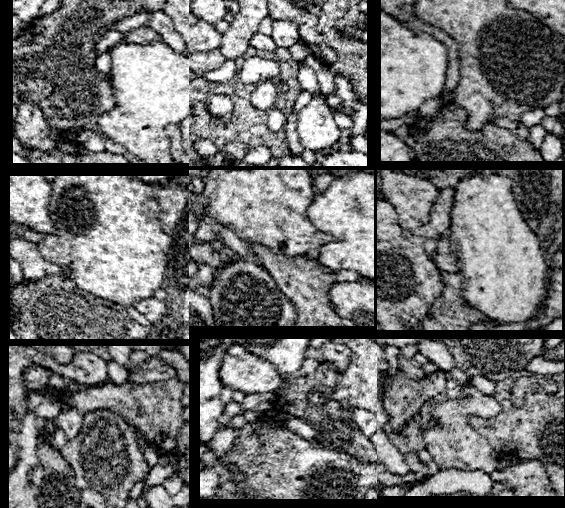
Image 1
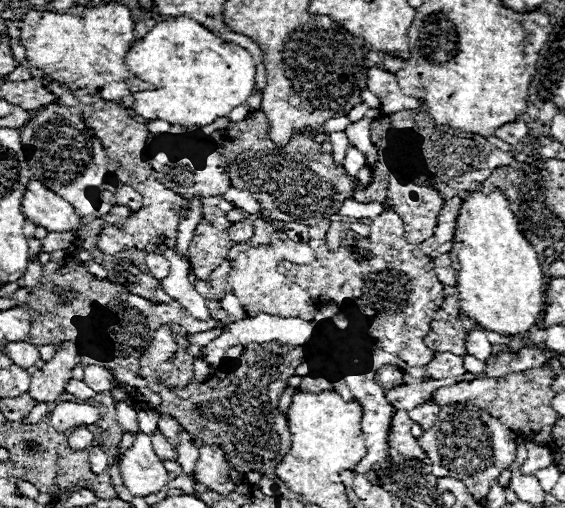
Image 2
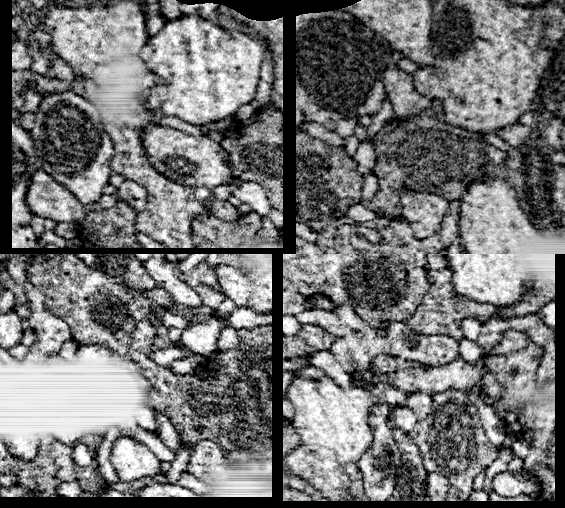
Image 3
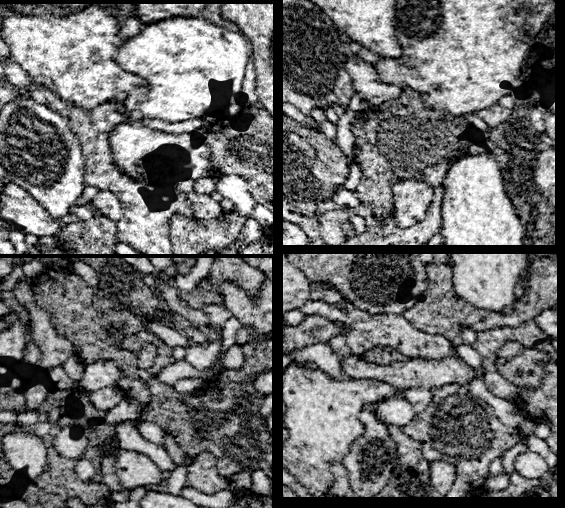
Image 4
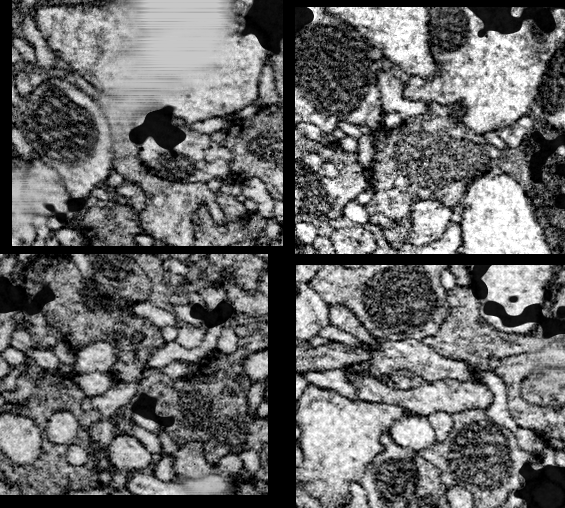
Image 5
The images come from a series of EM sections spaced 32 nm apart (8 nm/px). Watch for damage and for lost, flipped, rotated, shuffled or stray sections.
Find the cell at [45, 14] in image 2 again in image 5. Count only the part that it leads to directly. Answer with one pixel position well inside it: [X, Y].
[103, 43]

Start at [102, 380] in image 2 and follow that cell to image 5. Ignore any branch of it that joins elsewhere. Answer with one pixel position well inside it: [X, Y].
[101, 357]

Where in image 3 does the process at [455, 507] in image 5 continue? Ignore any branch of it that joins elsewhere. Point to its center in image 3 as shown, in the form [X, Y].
[439, 487]

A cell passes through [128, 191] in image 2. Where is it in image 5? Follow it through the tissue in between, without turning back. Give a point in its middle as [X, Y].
[132, 193]

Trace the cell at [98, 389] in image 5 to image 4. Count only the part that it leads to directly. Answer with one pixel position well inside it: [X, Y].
[104, 400]

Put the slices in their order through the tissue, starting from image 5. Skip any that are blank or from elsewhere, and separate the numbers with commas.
5, 4, 3, 1, 2

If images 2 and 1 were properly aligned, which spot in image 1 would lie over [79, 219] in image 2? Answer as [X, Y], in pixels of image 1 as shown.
[283, 379]

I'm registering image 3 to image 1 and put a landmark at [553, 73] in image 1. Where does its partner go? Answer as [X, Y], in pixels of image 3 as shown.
[371, 78]

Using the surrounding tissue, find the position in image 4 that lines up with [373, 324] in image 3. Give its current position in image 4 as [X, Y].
[372, 317]

